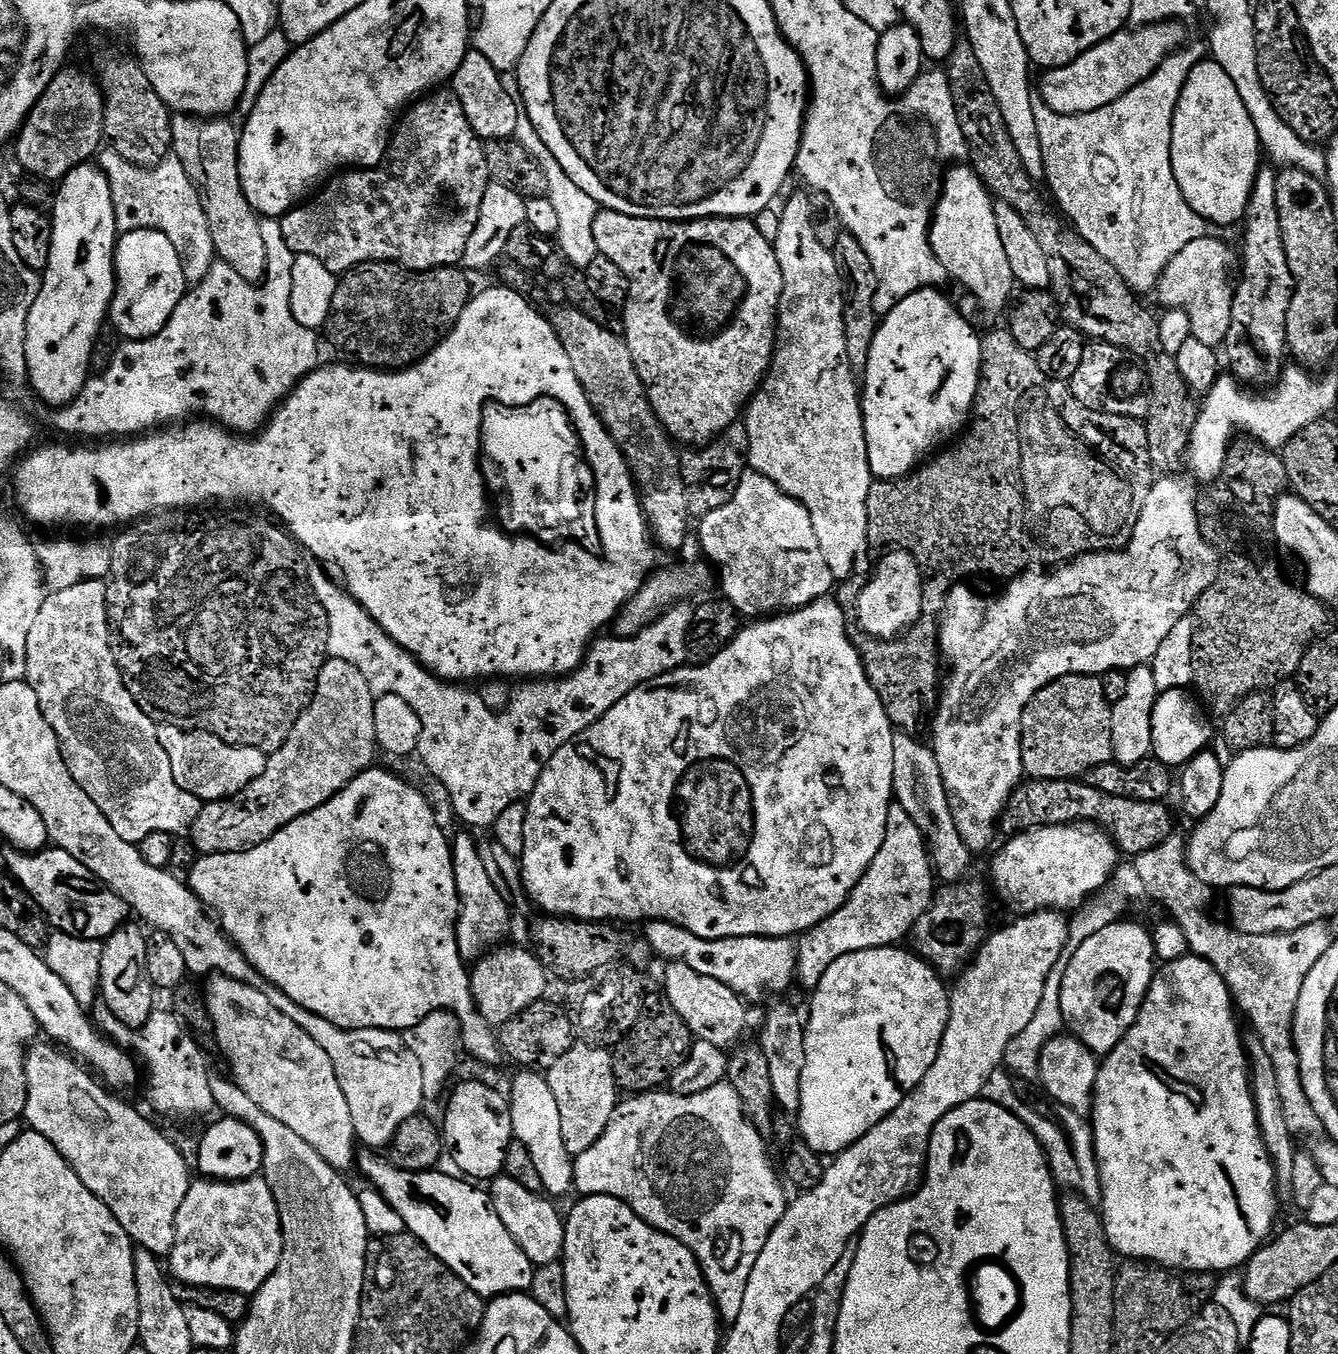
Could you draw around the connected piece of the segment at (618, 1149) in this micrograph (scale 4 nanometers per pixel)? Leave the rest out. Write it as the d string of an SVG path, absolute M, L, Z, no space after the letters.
M722 1083L718 1086L710 1086L710 1090L702 1090L702 1094L690 1094L689 1096L677 1096L671 1090L653 1090L643 1094L632 1094L621 1099L616 1105L614 1114L610 1118L610 1126L586 1150L586 1154L575 1157L576 1179L574 1181L575 1191L581 1197L586 1196L613 1196L624 1201L635 1210L652 1228L673 1236L678 1242L682 1242L694 1254L694 1258L700 1264L704 1272L704 1280L708 1283L708 1289L712 1292L712 1300L716 1304L716 1310L720 1313L720 1319L725 1325L730 1326L742 1314L742 1298L746 1298L746 1282L750 1282L750 1270L754 1270L754 1262L758 1262L758 1254L762 1254L762 1246L766 1246L766 1238L774 1230L774 1226L784 1216L790 1203L789 1197L784 1197L785 1185L776 1181L778 1172L772 1169L768 1161L768 1150L764 1146L761 1131L749 1120L744 1113L742 1102L730 1083Z

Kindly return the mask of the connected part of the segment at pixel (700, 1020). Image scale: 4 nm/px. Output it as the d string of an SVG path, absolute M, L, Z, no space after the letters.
M672 962L667 967L664 972L663 995L668 997L674 1010L678 1010L682 1022L686 1022L686 1026L692 1031L696 1040L705 1040L714 1046L728 1050L743 1041L740 1039L743 1038L747 1028L759 1029L762 1023L762 1012L759 1012L756 1006L749 1006L743 996L714 978L703 977L686 964Z

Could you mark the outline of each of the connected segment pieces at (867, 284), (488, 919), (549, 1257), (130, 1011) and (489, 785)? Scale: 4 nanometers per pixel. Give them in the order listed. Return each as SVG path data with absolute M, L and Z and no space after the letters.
M846 230L840 233L834 255L840 271L840 278L844 281L846 358L850 358L852 373L857 378L863 378L866 374L866 362L870 358L870 346L874 346L874 334L878 327L878 317L874 310L874 302L876 301L874 266L870 266L870 258L866 258L866 250L862 250L862 242L858 242L858 238L854 238Z
M464 830L457 840L451 841L452 865L454 866L454 882L460 899L460 912L456 915L456 941L458 954L466 962L475 962L505 943L508 927L512 924L512 916L508 913L508 904L500 893L498 885L492 881L488 873L488 864L480 857L476 849L473 833Z
M503 1174L489 1183L488 1193L498 1218L535 1267L555 1264L561 1259L565 1240L564 1220L551 1199L526 1189Z
M122 927L113 936L103 941L100 996L102 1003L110 1006L112 1013L127 1028L138 1029L149 1020L154 1011L154 1005L152 1005L154 985L146 970L149 937L143 936L138 929L132 927Z
M339 583L328 588L329 600L323 601L328 615L328 654L333 660L350 662L358 670L362 670L362 678L370 686L373 696L398 694L398 698L406 698L410 706L414 706L414 714L422 722L422 738L418 742L416 752L428 772L448 791L452 799L452 808L458 819L469 829L488 828L496 820L496 840L506 855L518 858L522 854L522 846L526 838L527 807L521 802L527 801L532 795L534 786L538 786L538 778L542 770L550 762L550 758L566 742L570 742L582 730L594 726L610 706L622 702L630 690L650 682L676 668L685 667L688 660L688 627L692 625L693 605L681 602L672 605L667 612L653 624L636 632L632 636L619 634L605 635L592 641L584 655L584 662L567 676L559 678L536 678L524 682L519 689L513 691L512 701L503 712L492 712L486 702L482 702L479 691L461 686L456 682L445 682L433 676L420 665L416 658L405 648L398 646L394 638L384 633L382 628L366 614L366 610Z

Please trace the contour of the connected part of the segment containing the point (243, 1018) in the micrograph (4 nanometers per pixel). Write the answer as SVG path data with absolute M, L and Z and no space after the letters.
M213 975L207 981L206 999L210 1018L216 1031L215 1047L220 1048L222 1055L228 1059L231 1079L270 1118L278 1118L282 1126L290 1126L302 1142L310 1147L337 1172L347 1173L347 1168L357 1163L358 1141L354 1122L350 1118L350 1105L346 1102L346 1094L342 1094L342 1086L338 1086L338 1074L334 1074L334 1062L330 1062L330 1054L314 1042L296 1022L286 1018L266 994L246 984L225 976Z

